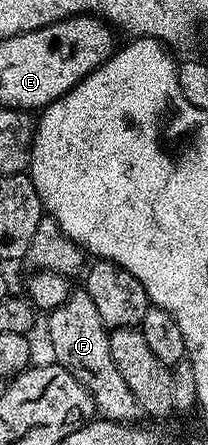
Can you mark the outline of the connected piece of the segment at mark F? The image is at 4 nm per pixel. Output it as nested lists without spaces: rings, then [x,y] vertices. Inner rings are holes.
[[[73,289],[70,297],[58,309],[47,312],[48,343],[52,346],[51,358],[62,369],[66,369],[88,390],[94,401],[99,418],[109,419],[115,423],[135,424],[142,412],[138,405],[138,397],[130,393],[130,385],[126,385],[126,377],[118,373],[118,365],[114,365],[114,356],[110,353],[109,328],[104,326],[102,317],[98,317],[98,309],[86,289]]]

